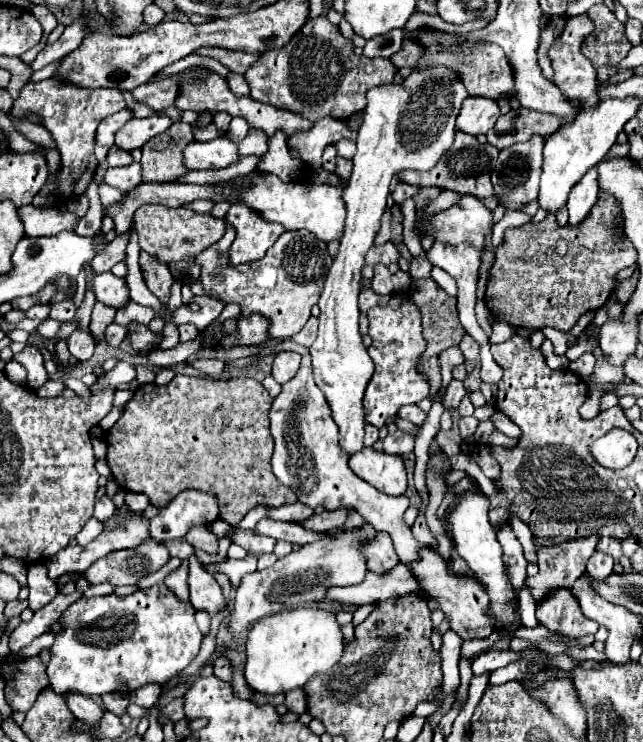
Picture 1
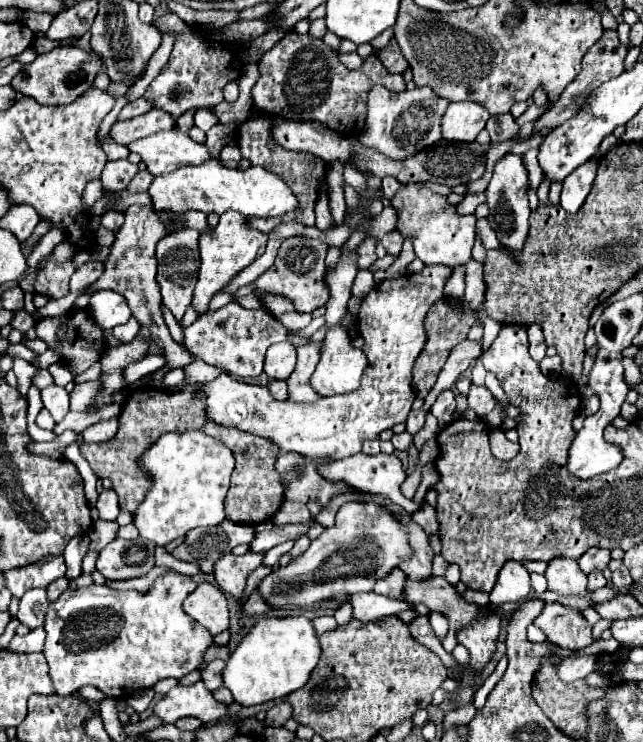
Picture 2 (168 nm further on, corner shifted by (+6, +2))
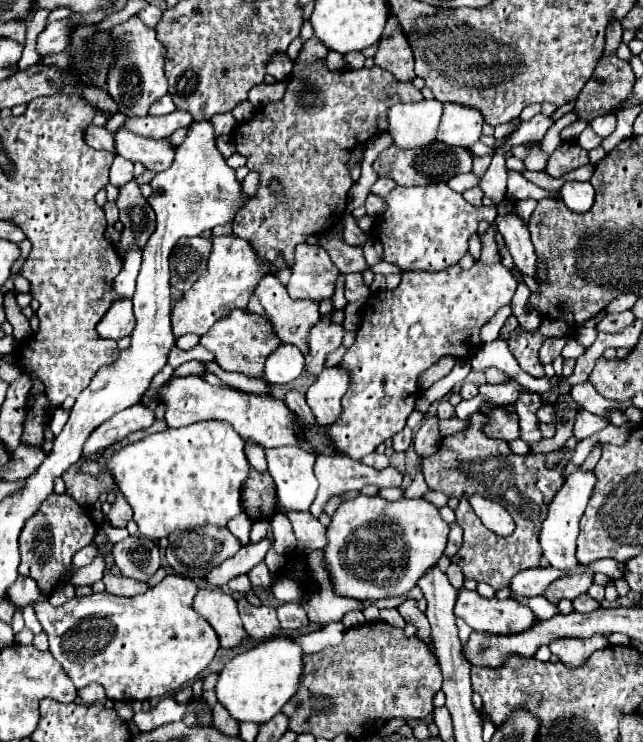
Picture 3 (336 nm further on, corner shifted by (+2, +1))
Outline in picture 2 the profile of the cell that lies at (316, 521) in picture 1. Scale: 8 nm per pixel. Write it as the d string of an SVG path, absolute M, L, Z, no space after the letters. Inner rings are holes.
M288 524L288 526L274 526L270 530L258 532L254 536L254 540L250 542L250 552L266 552L286 540L294 540L294 538L306 534L308 528L310 526L306 526L306 524Z

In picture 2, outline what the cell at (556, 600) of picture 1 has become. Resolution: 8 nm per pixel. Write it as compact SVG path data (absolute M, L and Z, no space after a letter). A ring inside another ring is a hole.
M546 604L534 620L534 626L546 634L548 642L560 648L578 650L594 644L592 626L584 620L584 616L578 610L560 604Z

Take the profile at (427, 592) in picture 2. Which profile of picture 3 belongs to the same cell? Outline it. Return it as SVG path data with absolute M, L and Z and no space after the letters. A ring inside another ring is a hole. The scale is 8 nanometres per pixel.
M458 589L454 615L464 619L474 631L510 635L522 633L534 625L536 615L524 603L514 599L484 599L476 591Z

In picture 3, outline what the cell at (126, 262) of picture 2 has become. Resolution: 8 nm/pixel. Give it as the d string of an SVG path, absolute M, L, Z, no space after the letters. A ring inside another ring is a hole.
M130 181L124 187L120 187L116 205L120 209L120 221L124 223L120 243L116 245L116 249L124 259L130 247L144 249L146 241L150 239L150 233L154 233L156 215L148 201L142 197L136 181Z

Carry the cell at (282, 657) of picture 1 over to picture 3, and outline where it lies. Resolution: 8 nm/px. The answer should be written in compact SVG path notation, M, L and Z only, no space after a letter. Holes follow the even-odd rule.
M274 635L270 639L264 639L262 643L256 643L246 653L240 653L232 661L228 661L222 669L216 685L218 701L240 723L266 723L276 713L280 713L284 703L298 691L304 665L302 659L302 645L296 641L296 637Z

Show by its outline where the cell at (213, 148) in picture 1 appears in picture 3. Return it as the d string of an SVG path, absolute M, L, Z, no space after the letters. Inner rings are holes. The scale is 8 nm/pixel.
M118 129L116 133L116 153L130 161L144 163L146 169L160 173L166 171L174 161L176 147L168 139L154 141L130 133L128 129Z

